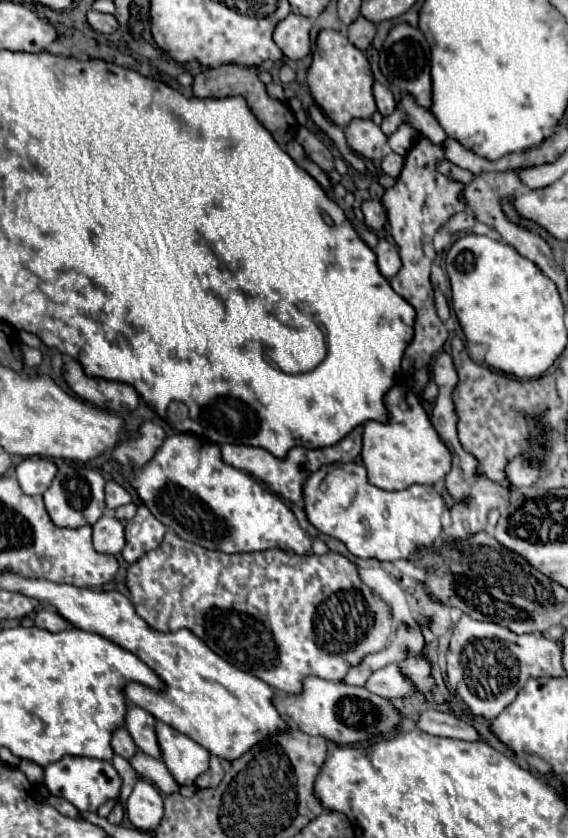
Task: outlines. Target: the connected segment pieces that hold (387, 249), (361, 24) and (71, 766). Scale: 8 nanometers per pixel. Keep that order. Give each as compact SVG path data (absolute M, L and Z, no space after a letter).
M380 239L378 245L376 245L376 257L378 257L378 267L380 267L380 273L390 279L398 273L398 269L402 267L400 263L400 255L398 255L398 247L392 245L390 241L386 239Z
M362 15L348 25L348 41L354 47L358 47L360 51L366 51L368 49L368 45L374 39L374 33L376 33L374 23L370 23L368 19L364 19Z
M66 755L60 761L44 767L44 771L46 771L44 783L50 789L50 793L70 801L74 807L78 807L82 811L94 813L102 803L106 803L108 799L118 799L118 795L120 795L122 781L120 781L116 769L112 767L112 763L108 763L108 761Z

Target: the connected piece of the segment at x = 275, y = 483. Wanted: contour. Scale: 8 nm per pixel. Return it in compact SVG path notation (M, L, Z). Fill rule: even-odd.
M356 427L350 435L346 435L342 441L338 441L332 447L326 449L304 449L304 447L294 447L286 459L278 459L272 453L268 453L262 447L252 447L252 445L222 445L222 461L250 473L252 477L260 479L272 493L280 495L282 499L288 501L300 501L302 499L302 485L306 477L316 471L322 463L346 463L358 457L362 451L362 427Z

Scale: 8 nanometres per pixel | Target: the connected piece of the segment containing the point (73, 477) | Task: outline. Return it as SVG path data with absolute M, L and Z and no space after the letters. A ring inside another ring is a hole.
M58 461L58 473L44 493L46 511L56 527L94 525L104 513L104 477L94 469L80 469L66 461Z

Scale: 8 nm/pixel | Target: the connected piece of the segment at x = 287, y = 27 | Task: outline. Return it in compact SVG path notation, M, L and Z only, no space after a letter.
M290 13L276 25L274 43L288 59L298 61L310 53L310 27L312 23L308 17Z

